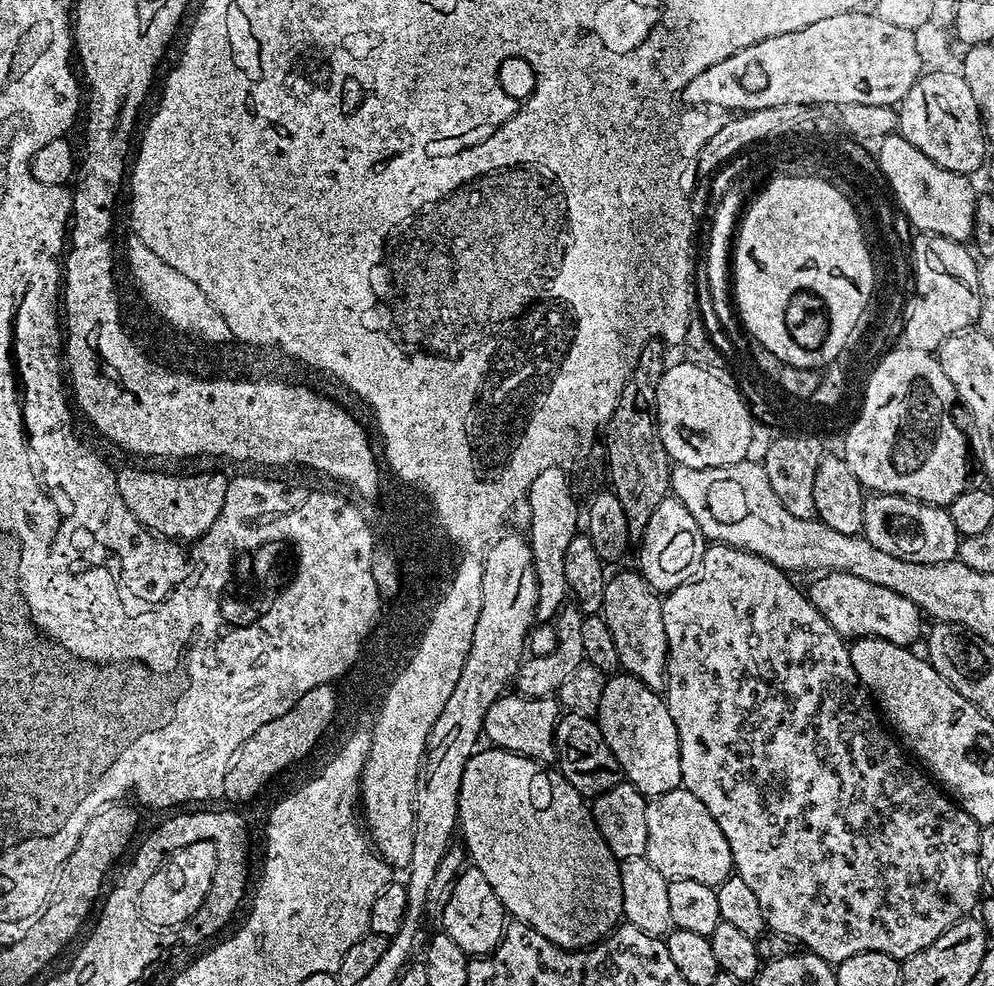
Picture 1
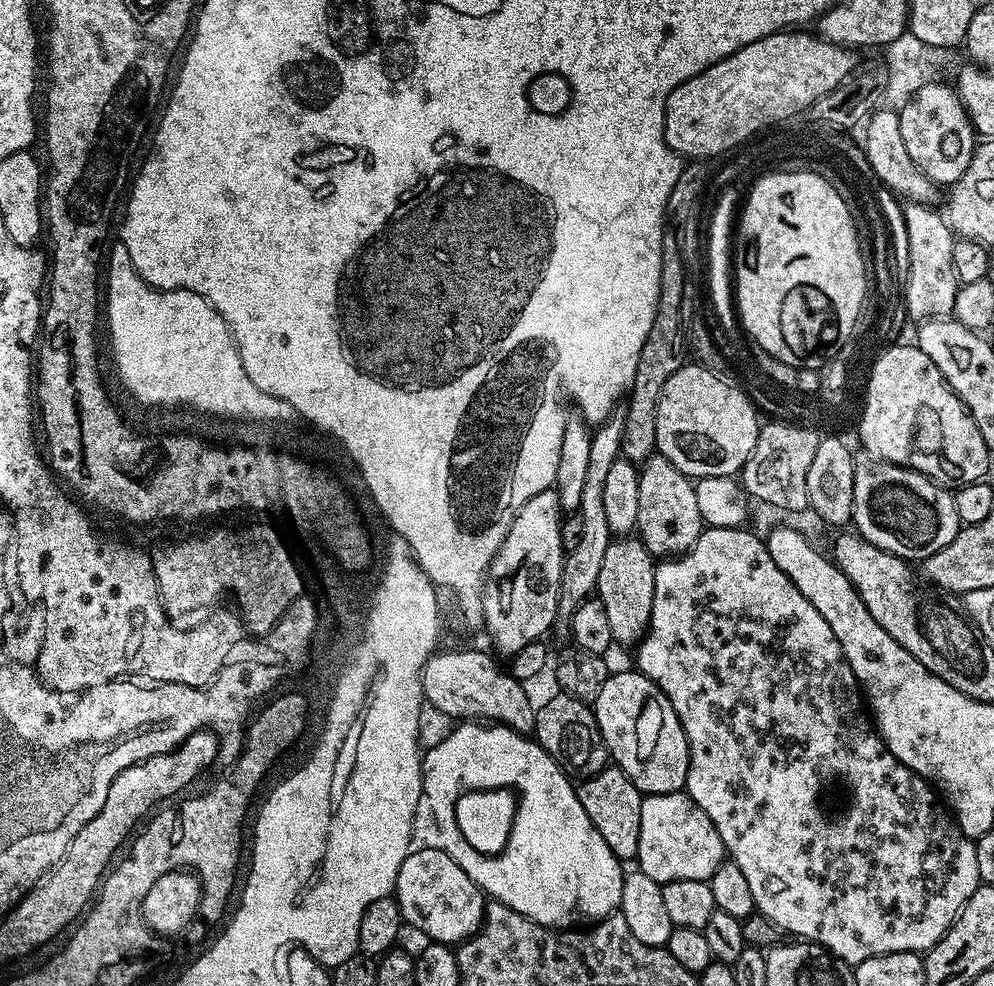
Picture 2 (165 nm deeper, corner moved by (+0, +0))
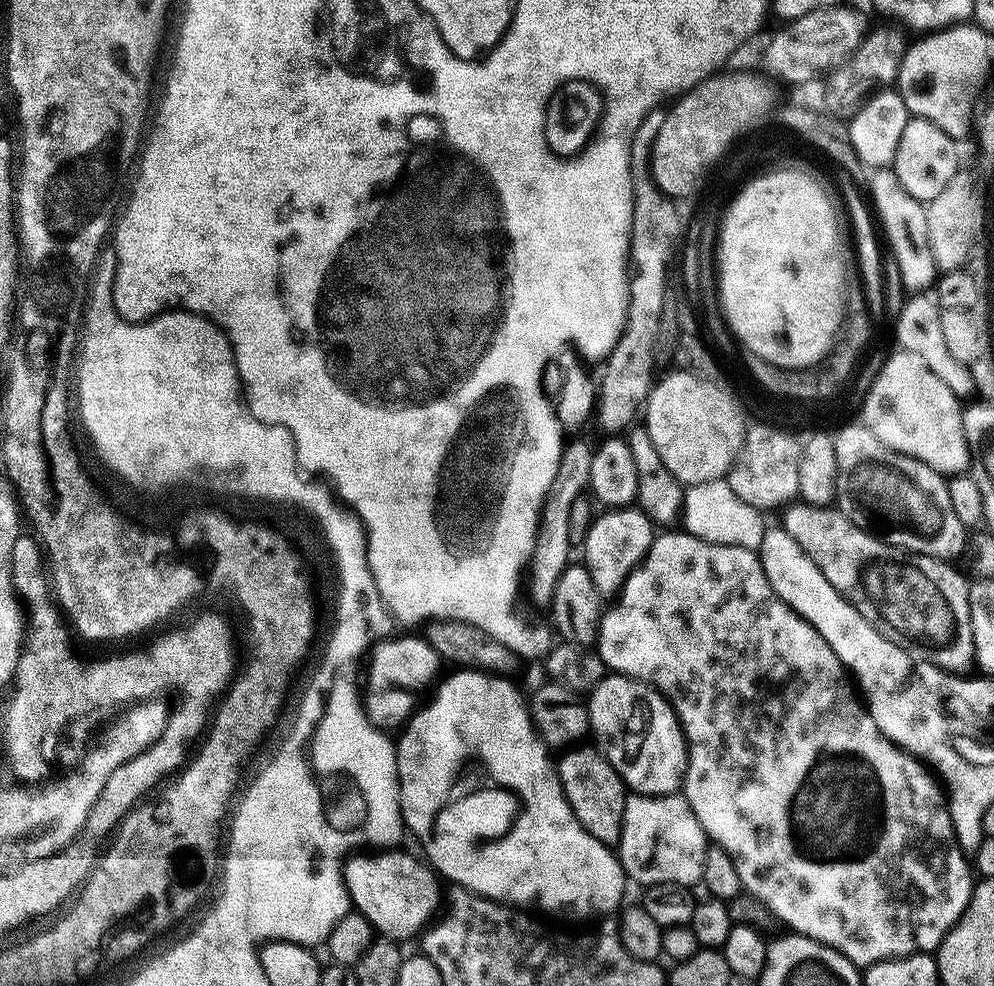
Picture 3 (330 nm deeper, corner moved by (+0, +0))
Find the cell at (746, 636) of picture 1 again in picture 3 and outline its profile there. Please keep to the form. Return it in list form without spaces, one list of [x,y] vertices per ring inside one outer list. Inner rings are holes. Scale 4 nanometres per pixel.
[[[670,530],[670,531],[667,531],[667,532],[670,532],[670,533],[668,533],[668,534],[667,534],[667,535],[666,535],[666,536],[660,536],[660,535],[657,535],[657,536],[656,536],[656,537],[655,537],[655,539],[653,539],[653,541],[652,541],[652,545],[651,545],[651,546],[650,546],[650,547],[649,547],[649,548],[648,548],[648,555],[647,555],[647,556],[645,556],[645,558],[644,558],[644,561],[643,561],[643,562],[641,562],[641,564],[640,564],[640,566],[639,566],[639,567],[638,567],[638,568],[636,568],[636,569],[635,569],[635,571],[633,571],[633,572],[632,572],[632,574],[631,574],[631,576],[629,576],[629,577],[628,577],[628,581],[627,581],[627,583],[625,583],[625,584],[624,584],[624,586],[623,586],[623,589],[622,589],[622,595],[621,595],[621,596],[620,596],[620,597],[619,597],[619,600],[620,600],[620,599],[621,599],[621,600],[620,600],[620,605],[618,605],[618,606],[617,606],[617,608],[612,608],[612,609],[610,609],[610,610],[609,610],[609,612],[608,612],[608,609],[607,609],[607,611],[605,611],[605,612],[604,612],[604,613],[603,613],[603,616],[602,616],[602,619],[601,619],[601,621],[600,621],[600,634],[599,634],[599,637],[598,637],[598,651],[599,651],[599,654],[600,654],[600,656],[601,656],[601,658],[602,658],[602,659],[603,659],[603,660],[604,660],[604,667],[605,667],[605,669],[608,669],[608,670],[611,670],[611,671],[612,671],[612,672],[613,672],[613,673],[616,673],[616,674],[623,674],[623,675],[626,675],[626,676],[631,676],[631,677],[632,677],[632,679],[634,679],[634,680],[643,680],[643,681],[647,681],[647,683],[649,683],[649,684],[651,684],[651,685],[652,685],[652,687],[653,687],[653,688],[655,688],[655,689],[656,689],[656,691],[657,691],[657,692],[659,692],[659,693],[660,693],[660,695],[661,695],[661,696],[663,696],[663,697],[664,697],[664,699],[665,699],[665,700],[667,700],[667,701],[668,701],[668,703],[669,703],[669,704],[671,704],[671,705],[672,705],[672,709],[674,709],[674,710],[675,710],[675,712],[676,712],[676,717],[678,717],[678,719],[679,719],[679,720],[680,720],[680,729],[682,729],[682,731],[683,731],[683,732],[684,732],[684,739],[685,739],[685,740],[687,740],[687,742],[688,742],[688,768],[687,768],[687,770],[686,770],[686,771],[684,771],[684,782],[683,782],[683,785],[682,785],[682,795],[683,795],[683,797],[684,797],[684,799],[685,799],[685,800],[687,800],[687,801],[688,801],[688,805],[690,805],[690,807],[692,807],[692,809],[693,809],[693,810],[694,810],[694,814],[695,814],[695,815],[696,815],[696,817],[697,817],[697,818],[698,818],[698,822],[699,822],[699,823],[700,823],[700,825],[701,825],[701,826],[702,826],[702,830],[703,830],[703,831],[704,831],[704,833],[706,833],[706,835],[708,835],[708,836],[709,836],[709,838],[710,838],[710,840],[711,840],[711,843],[712,843],[712,844],[713,844],[713,845],[715,845],[715,847],[717,847],[717,848],[723,848],[723,849],[724,849],[724,851],[725,851],[725,852],[728,852],[728,853],[729,853],[729,854],[731,854],[731,855],[732,855],[732,861],[733,861],[733,862],[734,862],[734,866],[735,866],[735,867],[736,867],[736,869],[737,869],[737,870],[738,870],[738,878],[739,878],[739,879],[740,879],[740,882],[741,882],[741,885],[742,885],[742,888],[743,888],[743,891],[744,891],[744,892],[745,892],[745,893],[747,893],[747,892],[749,892],[749,894],[748,894],[748,893],[747,893],[747,895],[748,895],[748,896],[749,896],[749,897],[752,897],[752,898],[755,898],[755,899],[756,899],[756,900],[757,900],[757,901],[759,901],[759,903],[761,903],[761,904],[763,904],[763,905],[764,905],[764,907],[766,907],[766,908],[768,908],[768,909],[770,909],[770,911],[771,911],[771,912],[772,912],[772,914],[773,914],[773,916],[775,916],[775,917],[776,917],[776,919],[777,919],[777,921],[779,921],[779,923],[780,923],[780,924],[781,924],[781,925],[783,925],[783,924],[789,924],[789,926],[790,926],[790,927],[792,927],[792,928],[789,928],[789,929],[791,929],[791,931],[792,931],[792,932],[793,932],[793,933],[796,933],[796,934],[799,934],[799,935],[801,935],[801,936],[808,936],[808,937],[810,937],[810,938],[811,938],[811,940],[817,940],[817,941],[818,941],[818,943],[819,943],[819,944],[827,944],[827,945],[828,945],[828,947],[830,947],[830,948],[835,948],[835,949],[836,949],[836,951],[838,951],[838,952],[841,952],[841,954],[843,954],[843,956],[845,956],[845,957],[846,957],[846,958],[847,958],[847,959],[848,959],[848,960],[850,960],[850,961],[852,961],[852,963],[853,963],[853,964],[855,964],[855,965],[857,965],[857,966],[867,966],[867,965],[869,965],[869,964],[877,964],[877,963],[878,963],[878,962],[879,962],[879,961],[880,961],[880,960],[890,960],[890,959],[893,959],[893,958],[895,958],[895,957],[898,957],[898,956],[910,956],[910,955],[913,955],[913,954],[932,954],[932,953],[935,953],[935,951],[936,951],[936,949],[937,949],[937,948],[939,948],[939,947],[940,947],[940,944],[941,944],[941,943],[942,943],[942,942],[943,942],[943,940],[944,940],[944,936],[945,936],[945,935],[946,935],[946,934],[947,934],[947,932],[948,932],[948,929],[949,929],[949,928],[953,928],[953,927],[954,927],[954,926],[955,926],[955,924],[956,924],[956,922],[957,922],[957,920],[959,920],[959,919],[960,919],[960,916],[961,916],[961,914],[962,914],[962,913],[963,913],[963,912],[964,912],[964,911],[965,911],[965,910],[966,910],[966,906],[967,906],[967,905],[968,905],[968,899],[969,899],[969,898],[970,898],[970,897],[971,897],[971,896],[972,896],[972,890],[973,890],[973,887],[974,887],[974,879],[973,879],[973,880],[972,880],[972,876],[973,876],[973,877],[974,877],[974,872],[973,872],[973,869],[972,869],[972,868],[971,868],[971,867],[970,867],[970,860],[969,860],[969,857],[968,857],[968,856],[967,856],[967,855],[966,855],[966,853],[965,853],[965,851],[964,851],[964,849],[963,849],[963,848],[961,848],[961,846],[960,846],[960,844],[959,844],[959,842],[958,842],[958,841],[956,841],[956,835],[955,835],[955,834],[954,834],[954,826],[953,826],[953,825],[952,825],[952,819],[951,819],[951,818],[950,818],[950,814],[949,814],[949,813],[948,813],[948,805],[947,805],[947,803],[946,803],[946,796],[945,796],[945,793],[944,793],[944,792],[943,792],[943,791],[942,791],[942,788],[941,788],[941,785],[940,785],[940,784],[939,784],[939,783],[938,783],[938,780],[937,780],[937,777],[936,777],[936,776],[935,776],[935,775],[933,775],[933,773],[932,773],[932,772],[931,772],[931,771],[929,771],[929,769],[928,769],[928,768],[927,768],[927,767],[925,767],[925,765],[924,765],[924,764],[923,764],[923,763],[921,763],[921,761],[919,761],[919,760],[917,760],[917,759],[916,759],[916,757],[914,757],[914,756],[910,756],[910,755],[908,755],[908,753],[907,753],[907,752],[904,752],[904,751],[903,751],[903,750],[902,750],[902,749],[901,749],[901,748],[898,748],[898,747],[896,747],[896,745],[894,745],[894,744],[891,744],[891,743],[890,743],[890,742],[889,742],[889,740],[887,740],[887,738],[885,738],[885,736],[884,736],[884,735],[883,735],[883,734],[882,734],[882,733],[880,733],[880,731],[879,731],[879,730],[878,730],[878,726],[877,726],[877,725],[876,725],[876,723],[875,723],[875,722],[874,722],[874,718],[873,718],[873,717],[872,717],[872,716],[871,716],[871,715],[870,715],[870,714],[869,714],[869,712],[868,712],[868,710],[867,710],[867,707],[865,707],[865,705],[864,705],[864,704],[863,704],[863,703],[862,703],[862,700],[861,700],[861,697],[860,697],[860,696],[859,696],[859,695],[858,695],[858,692],[857,692],[857,689],[856,689],[856,688],[855,688],[855,687],[854,687],[854,684],[853,684],[853,681],[852,681],[852,680],[851,680],[851,679],[850,679],[850,676],[849,676],[849,673],[848,673],[848,672],[847,672],[847,671],[846,671],[846,669],[845,669],[845,666],[844,666],[844,663],[842,663],[842,662],[841,662],[841,660],[840,660],[840,659],[839,659],[839,658],[838,658],[838,654],[834,654],[834,650],[833,650],[833,649],[832,649],[832,647],[830,647],[830,645],[829,645],[829,644],[828,644],[828,643],[827,643],[827,642],[826,642],[826,638],[822,638],[822,634],[820,634],[820,633],[819,633],[819,632],[818,632],[818,630],[817,630],[817,629],[816,629],[816,627],[815,627],[815,626],[813,626],[813,625],[812,625],[812,624],[811,624],[811,623],[810,623],[810,621],[809,621],[809,620],[804,620],[804,619],[803,619],[803,617],[801,617],[801,616],[800,616],[800,615],[799,615],[799,613],[797,613],[797,612],[796,612],[796,611],[795,611],[795,609],[793,609],[793,608],[792,608],[792,607],[791,607],[791,605],[789,605],[789,604],[787,604],[787,603],[785,603],[785,602],[784,602],[784,600],[782,600],[782,599],[781,599],[781,598],[780,598],[780,597],[779,597],[779,596],[777,596],[777,595],[776,595],[776,593],[775,593],[775,592],[773,592],[773,591],[772,591],[772,586],[771,586],[771,584],[770,584],[770,582],[769,582],[769,581],[768,581],[768,579],[767,579],[767,578],[766,578],[766,574],[765,574],[765,573],[764,573],[764,567],[763,567],[763,566],[762,566],[762,562],[761,562],[761,561],[760,561],[760,557],[759,557],[759,555],[757,555],[757,553],[756,553],[756,552],[755,552],[755,551],[752,551],[752,550],[750,550],[750,549],[746,549],[746,548],[743,548],[743,547],[742,547],[742,546],[736,546],[736,545],[735,545],[735,544],[734,544],[734,545],[720,545],[720,544],[715,544],[715,543],[714,543],[714,542],[710,542],[710,541],[704,541],[704,540],[700,540],[700,539],[699,539],[699,538],[698,538],[698,537],[696,537],[696,536],[691,536],[691,535],[689,535],[689,534],[688,534],[688,532],[687,532],[687,531],[684,531],[684,530],[680,530],[680,532],[672,532],[672,531],[676,531],[676,530]]]

